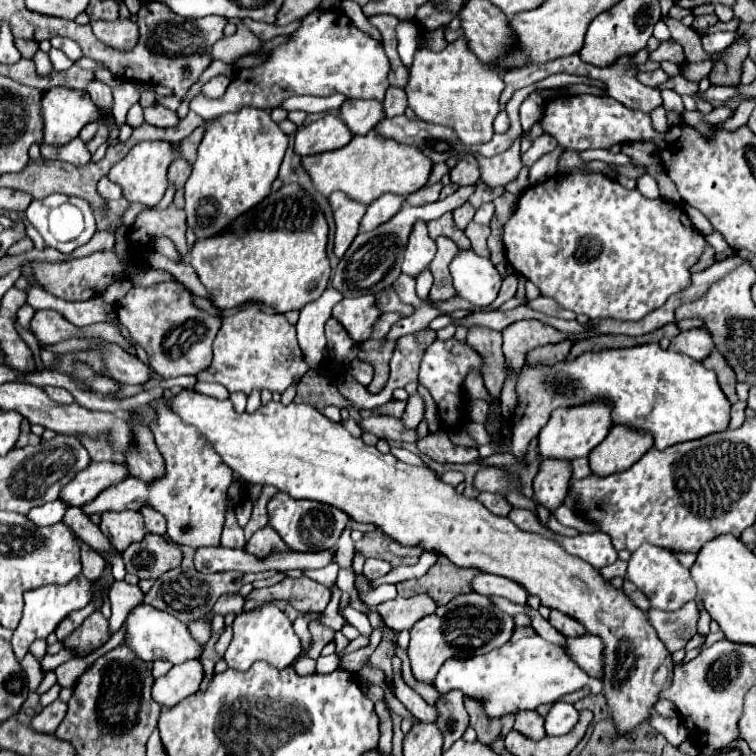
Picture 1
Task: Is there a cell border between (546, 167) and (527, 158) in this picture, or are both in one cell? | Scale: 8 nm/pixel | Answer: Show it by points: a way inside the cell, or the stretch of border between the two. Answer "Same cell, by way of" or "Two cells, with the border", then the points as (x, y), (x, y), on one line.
Two cells, with the border (529, 168), (534, 163), (536, 163), (538, 159), (541, 159), (544, 155), (547, 155), (552, 151), (555, 151), (559, 146)

